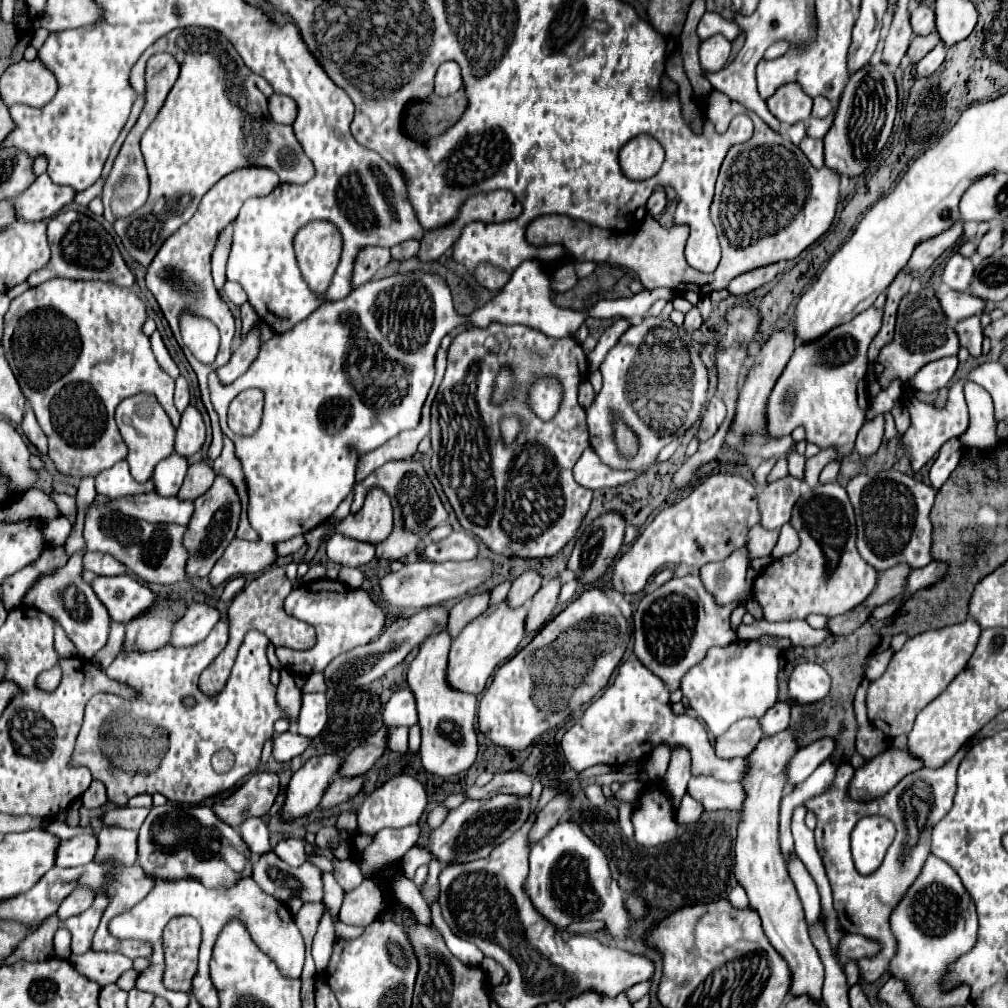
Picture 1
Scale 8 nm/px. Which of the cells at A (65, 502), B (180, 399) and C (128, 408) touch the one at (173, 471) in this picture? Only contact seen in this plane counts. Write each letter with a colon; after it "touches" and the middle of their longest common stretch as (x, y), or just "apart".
A: apart
B: apart
C: touches (160, 462)

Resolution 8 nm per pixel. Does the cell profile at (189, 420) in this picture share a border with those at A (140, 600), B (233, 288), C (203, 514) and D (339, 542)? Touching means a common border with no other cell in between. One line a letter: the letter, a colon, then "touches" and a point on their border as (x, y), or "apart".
A: apart
B: apart
C: apart
D: apart

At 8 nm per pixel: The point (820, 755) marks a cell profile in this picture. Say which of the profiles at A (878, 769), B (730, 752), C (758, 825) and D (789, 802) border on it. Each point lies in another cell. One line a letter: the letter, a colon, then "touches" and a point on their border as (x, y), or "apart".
A: apart
B: apart
C: touches (787, 767)
D: touches (813, 771)

